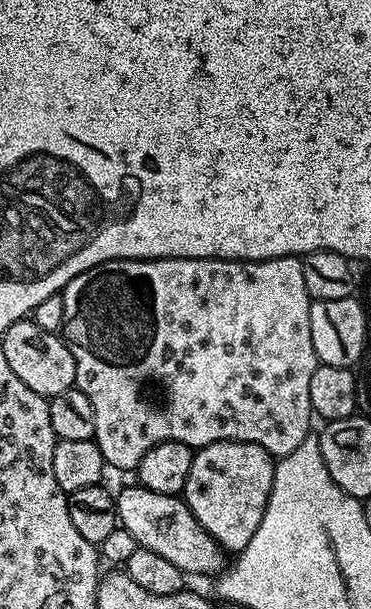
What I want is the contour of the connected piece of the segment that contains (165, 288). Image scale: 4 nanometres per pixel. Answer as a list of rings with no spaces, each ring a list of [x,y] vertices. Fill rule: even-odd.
[[[278,256],[274,260],[189,260],[188,258],[168,258],[167,260],[109,260],[103,264],[98,264],[95,268],[89,268],[81,272],[72,282],[68,282],[62,289],[62,301],[64,302],[64,322],[62,323],[61,335],[70,348],[72,358],[76,362],[75,385],[84,394],[88,394],[88,402],[92,402],[92,410],[96,410],[96,430],[94,431],[94,443],[97,444],[103,461],[114,468],[137,469],[138,463],[158,444],[163,444],[171,440],[187,444],[192,449],[200,449],[209,444],[215,444],[221,440],[235,440],[236,442],[248,442],[260,446],[265,452],[269,452],[275,458],[281,458],[292,454],[300,442],[304,442],[306,436],[311,435],[310,428],[311,406],[310,397],[306,395],[306,387],[312,383],[312,374],[318,369],[319,362],[316,358],[316,350],[312,350],[312,326],[308,326],[308,314],[312,303],[308,294],[308,286],[304,286],[304,270],[302,261],[297,256]]]

